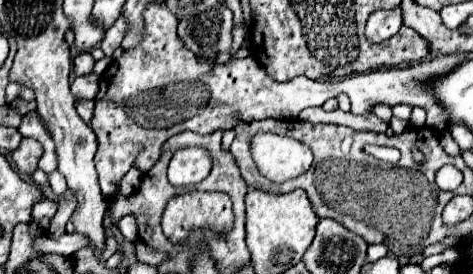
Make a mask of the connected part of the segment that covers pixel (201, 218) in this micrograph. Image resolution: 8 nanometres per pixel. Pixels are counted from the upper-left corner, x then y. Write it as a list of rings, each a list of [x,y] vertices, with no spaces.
[[[184,192],[178,196],[172,196],[172,200],[168,200],[166,210],[162,214],[162,232],[164,236],[172,242],[172,244],[182,244],[188,238],[188,232],[200,226],[208,226],[214,228],[218,232],[228,232],[234,221],[232,212],[232,202],[227,194],[218,194],[214,192]]]

